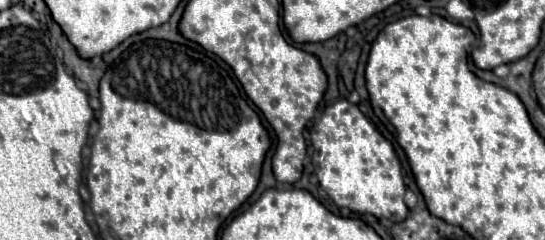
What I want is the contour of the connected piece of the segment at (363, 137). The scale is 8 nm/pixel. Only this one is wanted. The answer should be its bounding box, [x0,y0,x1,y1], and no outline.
[311,99,409,223]

